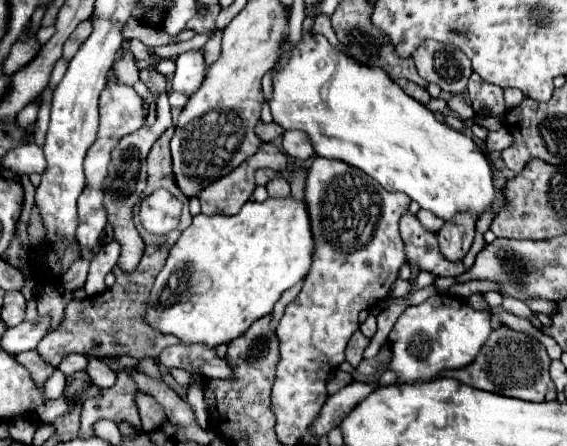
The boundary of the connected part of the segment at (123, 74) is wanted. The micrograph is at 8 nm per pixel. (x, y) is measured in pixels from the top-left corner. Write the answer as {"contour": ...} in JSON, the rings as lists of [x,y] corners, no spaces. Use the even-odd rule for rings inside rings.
{"contour":[[[131,40],[123,42],[123,48],[121,48],[123,56],[121,56],[121,60],[117,60],[113,64],[113,72],[115,72],[117,80],[121,80],[125,84],[135,84],[139,80],[139,68],[135,66],[137,62],[135,62],[135,56],[133,56],[129,44],[131,44]]]}

